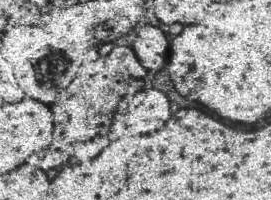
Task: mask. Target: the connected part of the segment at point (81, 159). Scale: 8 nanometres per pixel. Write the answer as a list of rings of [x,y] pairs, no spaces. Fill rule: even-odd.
[[[93,138],[81,144],[73,146],[73,160],[75,164],[87,164],[87,160],[93,160],[105,146],[109,144],[107,138]]]

